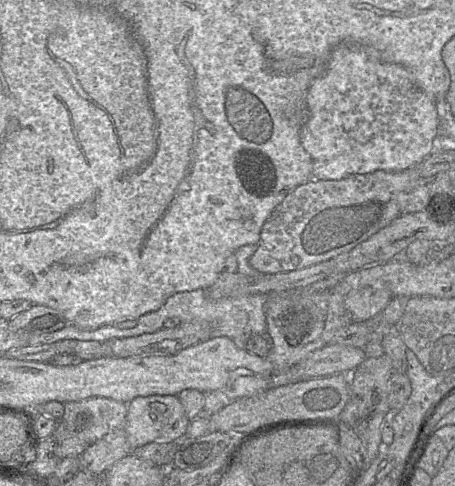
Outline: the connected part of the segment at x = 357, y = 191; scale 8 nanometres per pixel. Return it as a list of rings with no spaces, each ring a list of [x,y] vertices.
[[[419,164],[400,171],[378,170],[339,180],[310,180],[293,189],[265,221],[257,249],[249,259],[260,274],[300,270],[347,252],[401,215],[403,197],[419,185]]]

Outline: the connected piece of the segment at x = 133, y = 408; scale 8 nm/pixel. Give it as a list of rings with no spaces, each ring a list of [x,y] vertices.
[[[151,395],[136,397],[127,405],[125,432],[131,449],[151,442],[174,442],[186,432],[190,420],[175,395]]]

